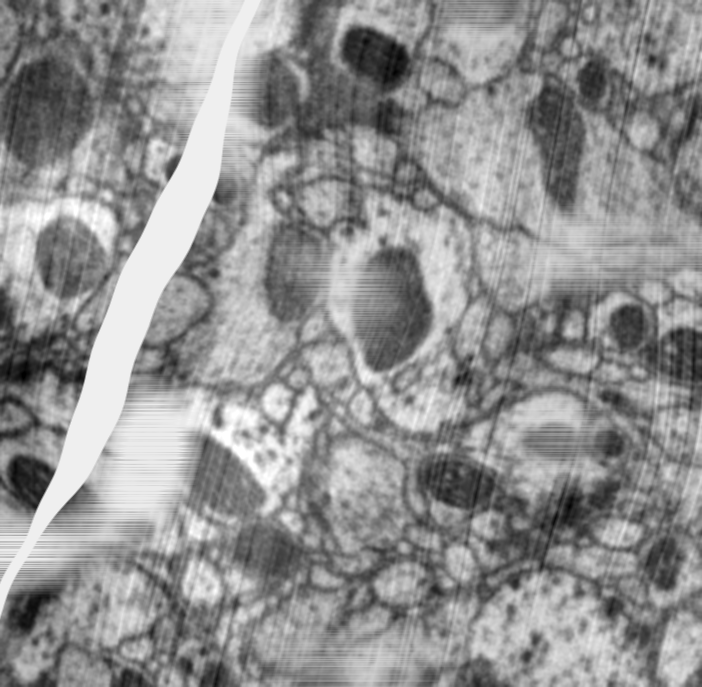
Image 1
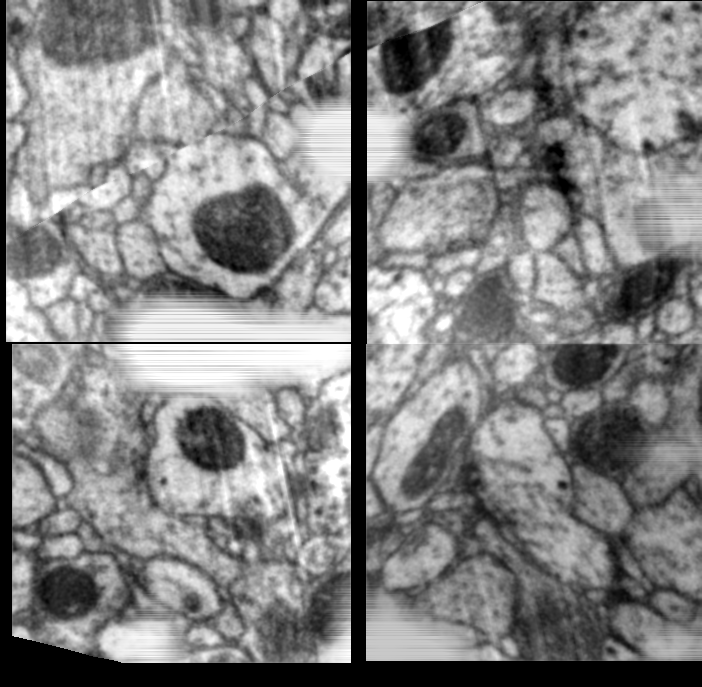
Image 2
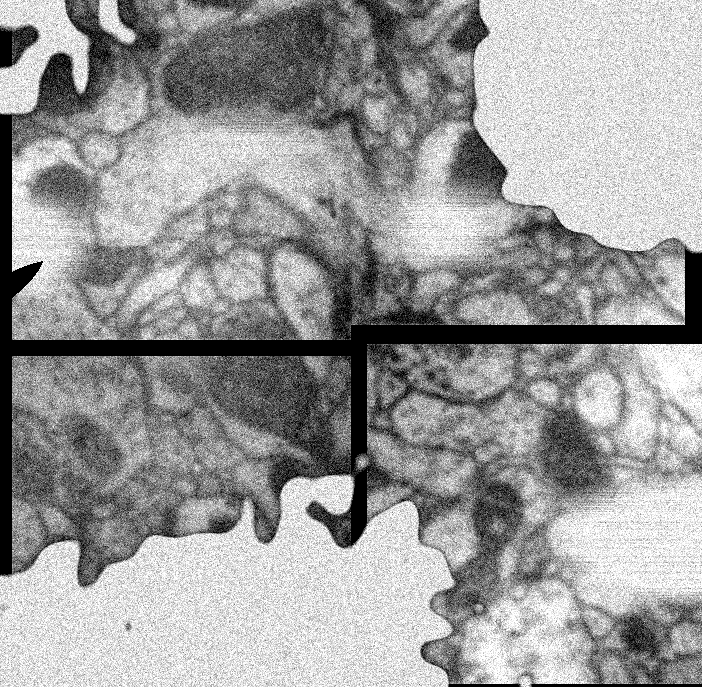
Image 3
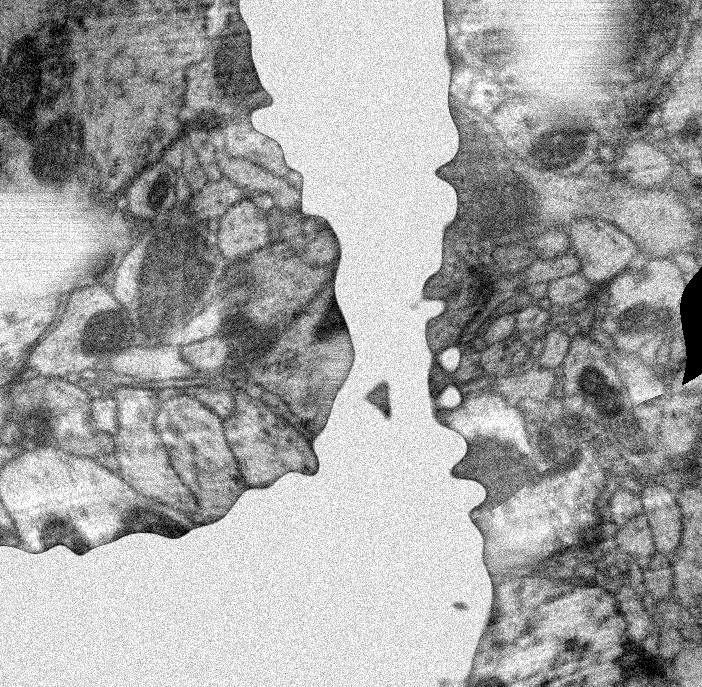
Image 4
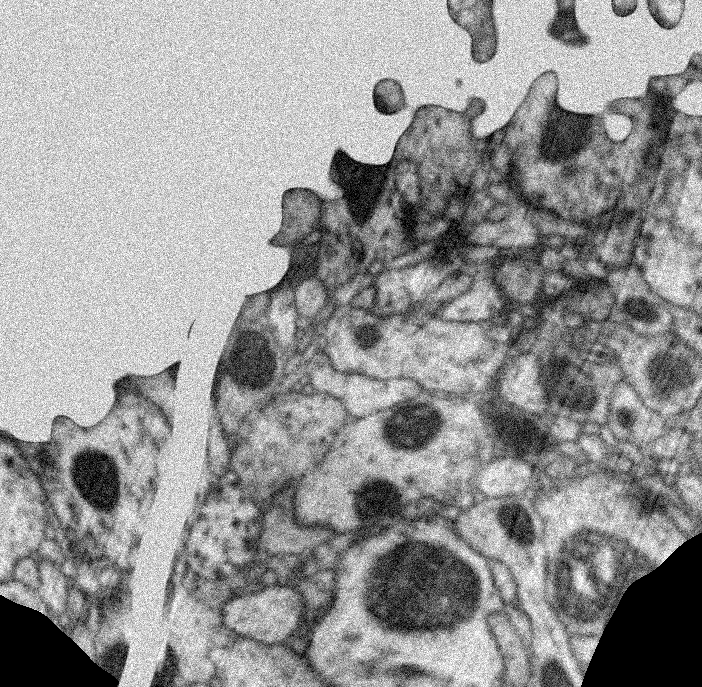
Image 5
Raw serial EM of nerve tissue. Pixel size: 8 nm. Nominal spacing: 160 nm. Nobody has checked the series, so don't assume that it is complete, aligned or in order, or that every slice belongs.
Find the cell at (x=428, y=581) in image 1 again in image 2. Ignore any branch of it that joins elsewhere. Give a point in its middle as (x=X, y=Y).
(x=547, y=216)

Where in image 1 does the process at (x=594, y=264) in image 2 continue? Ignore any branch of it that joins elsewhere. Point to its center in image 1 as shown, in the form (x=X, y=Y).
(x=374, y=620)

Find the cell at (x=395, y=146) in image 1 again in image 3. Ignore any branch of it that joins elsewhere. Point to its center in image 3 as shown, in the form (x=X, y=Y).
(x=193, y=226)

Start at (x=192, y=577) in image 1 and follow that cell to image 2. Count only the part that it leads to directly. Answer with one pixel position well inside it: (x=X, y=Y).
(x=517, y=362)

